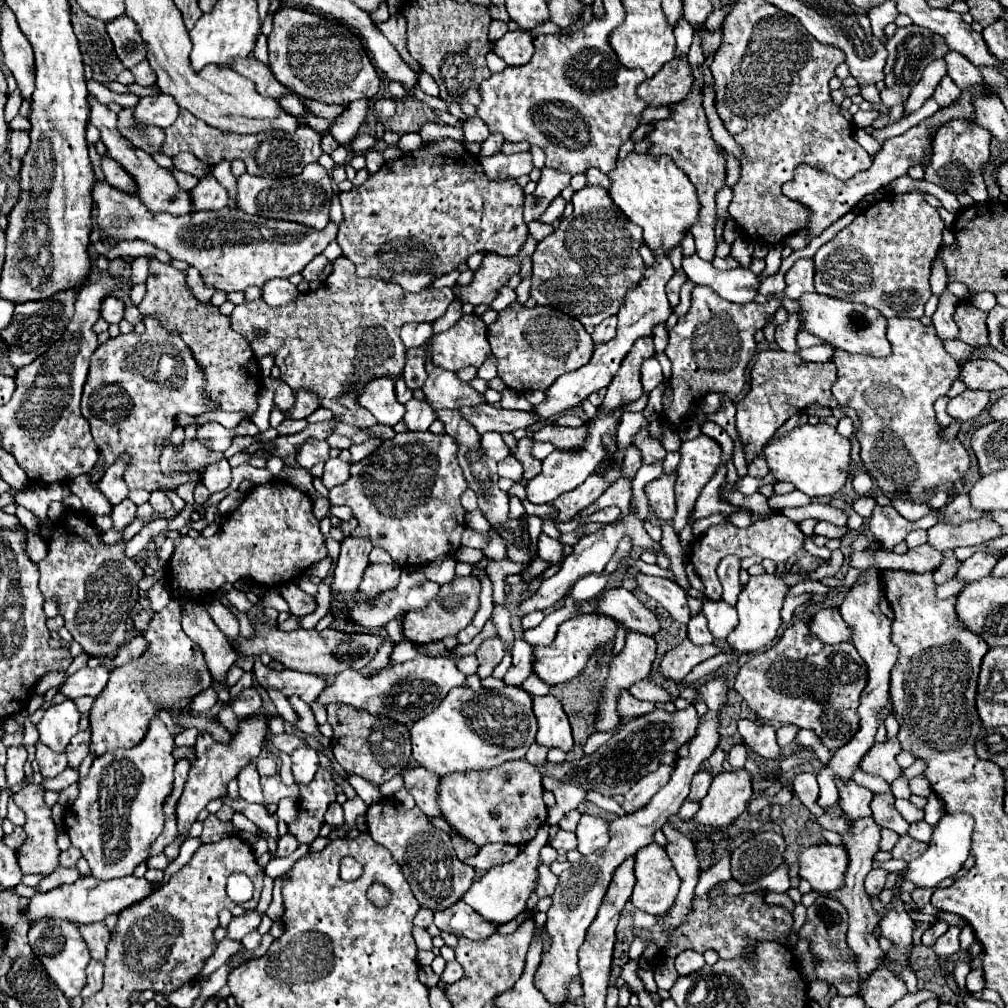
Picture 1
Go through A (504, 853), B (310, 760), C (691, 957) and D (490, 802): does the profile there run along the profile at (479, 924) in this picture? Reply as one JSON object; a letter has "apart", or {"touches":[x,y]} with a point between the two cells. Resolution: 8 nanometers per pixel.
{"A":"apart","B":"apart","C":"apart","D":"apart"}

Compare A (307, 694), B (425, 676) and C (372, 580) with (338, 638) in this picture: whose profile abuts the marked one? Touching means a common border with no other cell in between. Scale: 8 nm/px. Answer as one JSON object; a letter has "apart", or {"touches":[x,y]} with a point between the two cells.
{"A":{"touches":[307,672]},"B":{"touches":[344,670]},"C":"apart"}

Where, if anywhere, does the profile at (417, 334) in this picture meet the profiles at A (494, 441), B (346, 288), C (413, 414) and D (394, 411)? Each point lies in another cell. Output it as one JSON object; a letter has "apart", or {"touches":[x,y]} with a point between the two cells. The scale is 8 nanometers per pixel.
{"A":"apart","B":{"touches":[403,325]},"C":"apart","D":"apart"}

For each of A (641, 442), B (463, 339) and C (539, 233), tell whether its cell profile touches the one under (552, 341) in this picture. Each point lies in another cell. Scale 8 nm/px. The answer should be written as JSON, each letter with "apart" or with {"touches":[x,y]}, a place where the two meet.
{"A":"apart","B":{"touches":[488,341]},"C":"apart"}

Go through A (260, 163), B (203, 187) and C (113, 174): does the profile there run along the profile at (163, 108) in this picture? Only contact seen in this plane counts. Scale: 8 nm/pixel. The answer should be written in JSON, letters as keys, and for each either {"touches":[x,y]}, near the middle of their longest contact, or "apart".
{"A":{"touches":[175,119]},"B":"apart","C":"apart"}

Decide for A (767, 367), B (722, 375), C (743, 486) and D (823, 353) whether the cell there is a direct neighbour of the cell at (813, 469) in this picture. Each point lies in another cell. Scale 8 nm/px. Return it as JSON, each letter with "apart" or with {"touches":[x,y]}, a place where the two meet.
{"A":{"touches":[766,444]},"B":"apart","C":{"touches":[773,475]},"D":"apart"}

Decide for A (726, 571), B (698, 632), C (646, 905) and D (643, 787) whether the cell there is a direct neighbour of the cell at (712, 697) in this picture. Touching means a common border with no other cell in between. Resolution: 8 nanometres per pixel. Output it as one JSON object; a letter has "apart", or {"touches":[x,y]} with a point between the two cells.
{"A":"apart","B":"apart","C":{"touches":[643,846]},"D":{"touches":[655,793]}}

